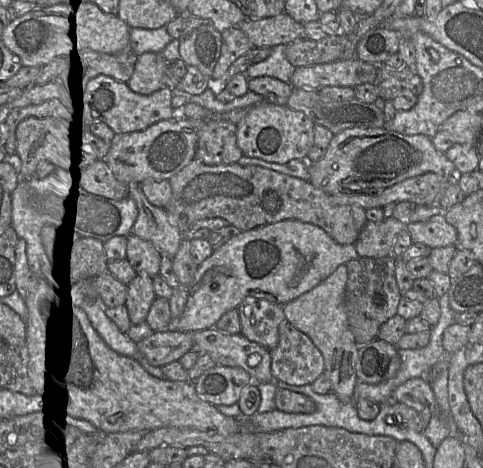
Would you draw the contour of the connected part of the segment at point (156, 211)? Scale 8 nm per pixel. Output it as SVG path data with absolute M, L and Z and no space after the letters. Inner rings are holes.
M127 183L127 188L138 209L132 234L150 241L161 254L172 259L180 248L183 236L171 223L165 209L147 200L138 183Z

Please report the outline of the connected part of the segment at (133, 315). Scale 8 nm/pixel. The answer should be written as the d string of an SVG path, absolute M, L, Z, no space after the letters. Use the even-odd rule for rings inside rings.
M137 272L136 277L127 284L127 307L132 324L145 322L152 303L157 298L152 277L145 272Z

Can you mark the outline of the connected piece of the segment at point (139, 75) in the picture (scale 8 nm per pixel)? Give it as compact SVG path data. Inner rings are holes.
M146 52L138 55L133 74L127 82L129 88L138 94L149 95L164 85L164 71L168 63L162 54Z

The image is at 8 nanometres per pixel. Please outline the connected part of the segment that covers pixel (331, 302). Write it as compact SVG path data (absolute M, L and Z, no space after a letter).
M340 265L329 277L312 290L282 305L285 320L294 328L308 336L321 352L324 372L331 381L332 392L344 402L353 402L356 377L358 345L351 332L344 306L347 282L346 265Z

